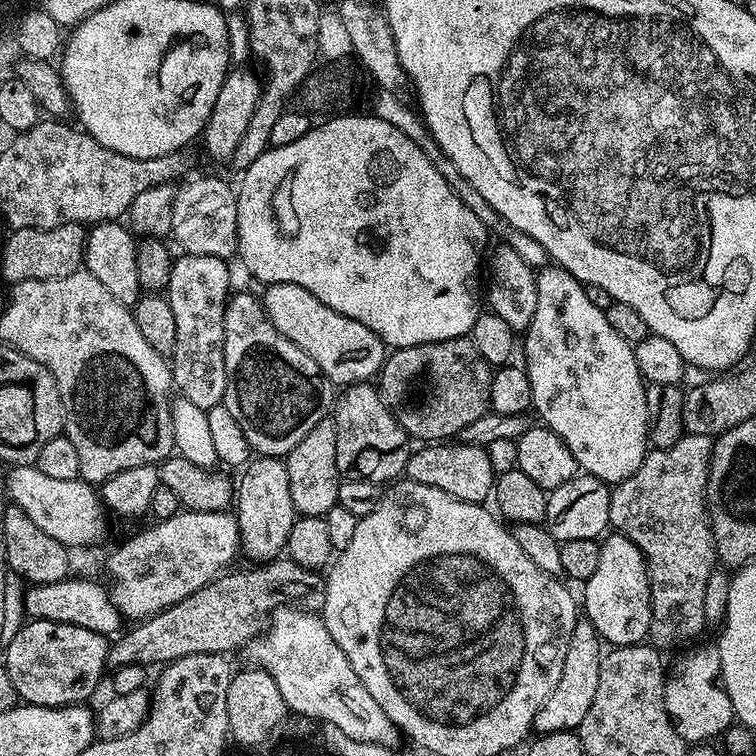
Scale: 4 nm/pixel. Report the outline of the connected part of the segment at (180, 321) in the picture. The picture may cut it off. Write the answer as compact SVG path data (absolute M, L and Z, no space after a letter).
M180 254L172 261L172 269L170 270L170 282L166 289L166 295L170 302L170 311L174 314L174 326L178 329L178 338L176 339L176 345L174 350L170 354L170 367L172 369L172 382L175 391L179 393L181 397L190 402L194 402L194 406L198 406L198 410L207 412L214 406L224 403L224 395L226 394L226 358L224 357L224 308L228 305L228 298L230 295L230 289L232 284L232 272L228 269L230 266L228 260L222 258L214 258L213 256L207 256L206 254Z

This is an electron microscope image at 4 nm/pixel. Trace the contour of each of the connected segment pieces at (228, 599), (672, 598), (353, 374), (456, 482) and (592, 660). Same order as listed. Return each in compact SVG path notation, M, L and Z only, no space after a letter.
M277 558L261 563L259 566L248 566L241 572L225 571L214 580L202 586L196 593L182 598L180 602L161 612L154 613L147 619L133 623L132 629L121 631L111 641L108 650L109 669L115 670L131 664L145 666L163 666L172 660L186 658L199 652L214 652L217 654L232 654L235 648L243 649L250 641L256 639L265 631L266 621L278 608L299 606L305 610L320 610L324 607L325 577L319 571L298 566L298 562L287 558Z
M702 434L684 435L674 446L652 448L644 455L642 466L622 483L611 489L609 525L619 535L630 538L642 550L650 582L650 630L648 640L653 648L683 649L691 645L696 635L706 627L703 612L706 582L717 563L712 544L712 524L708 520L708 471L712 457L713 437Z
M290 282L270 284L263 291L264 309L270 322L274 322L278 334L286 334L286 338L290 338L290 342L294 342L294 346L306 350L306 354L310 354L310 358L314 358L314 362L318 362L322 374L327 380L331 380L333 385L347 386L371 381L383 368L386 359L386 345L383 340L378 338L378 334L374 334L374 330L362 326L362 322L354 322L354 318L346 318L346 314L338 314L338 310L330 310L330 306L326 306L326 302L314 298L314 294L310 294L310 290L302 290L302 286L294 286Z
M428 442L420 449L409 451L403 475L422 486L434 486L462 502L483 505L484 499L491 497L497 473L490 466L488 449L470 446L461 442Z
M587 618L577 619L570 646L566 650L566 662L562 670L562 678L558 686L546 698L544 705L538 710L538 714L532 723L537 733L566 732L579 729L582 718L590 710L594 703L594 693L598 690L598 670L602 659L602 641L600 635L594 630L594 626Z

